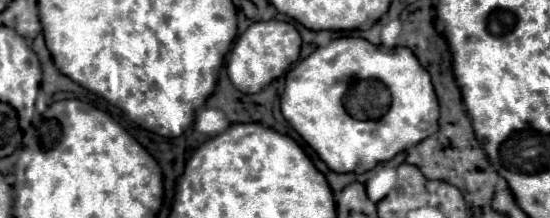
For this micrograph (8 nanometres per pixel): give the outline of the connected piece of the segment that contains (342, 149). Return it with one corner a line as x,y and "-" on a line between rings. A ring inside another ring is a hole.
343,36
343,38
331,40
327,46
317,48
313,54
309,54
305,60
301,60
299,64
295,64
295,66
287,72
287,76
285,76
285,92
283,92
283,96
281,96
281,112
283,112
285,120
295,128
295,132
319,154
319,158
321,158
333,172
355,172
359,166
363,166
361,172
369,172
369,170
373,170
377,164
391,160
395,154
407,150
409,146
419,144
419,142
425,140
429,134
435,134
435,132
437,132
437,118
439,118
439,104
437,104
437,96
435,96
433,86
431,86
429,72
419,64
419,60
415,58
415,54
413,54
409,48
389,48
389,50
387,50
387,48
375,46
375,44
371,44
371,42
363,40
363,38
-
351,78
379,78
381,82
377,82
377,80
357,80
357,82
353,82
353,84
349,86
349,80
351,80

